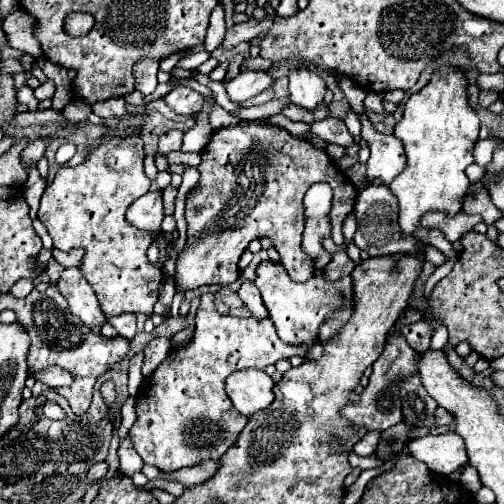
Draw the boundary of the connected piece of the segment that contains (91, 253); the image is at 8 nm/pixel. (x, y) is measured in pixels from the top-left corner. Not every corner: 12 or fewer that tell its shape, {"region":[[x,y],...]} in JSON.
{"region":[[141,119],[59,169],[39,221],[107,317],[151,315],[161,259],[125,219],[151,185]]}

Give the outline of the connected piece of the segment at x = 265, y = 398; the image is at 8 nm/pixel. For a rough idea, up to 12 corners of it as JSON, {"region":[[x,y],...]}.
{"region":[[247,369],[227,377],[225,391],[241,415],[273,403],[275,381]]}

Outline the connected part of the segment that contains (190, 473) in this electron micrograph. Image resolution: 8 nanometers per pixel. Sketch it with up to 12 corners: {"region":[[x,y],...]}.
{"region":[[205,461],[177,473],[161,473],[181,485],[199,485],[213,477],[219,461]]}

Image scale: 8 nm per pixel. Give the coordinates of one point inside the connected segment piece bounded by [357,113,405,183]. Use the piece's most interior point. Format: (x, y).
(387, 160)

